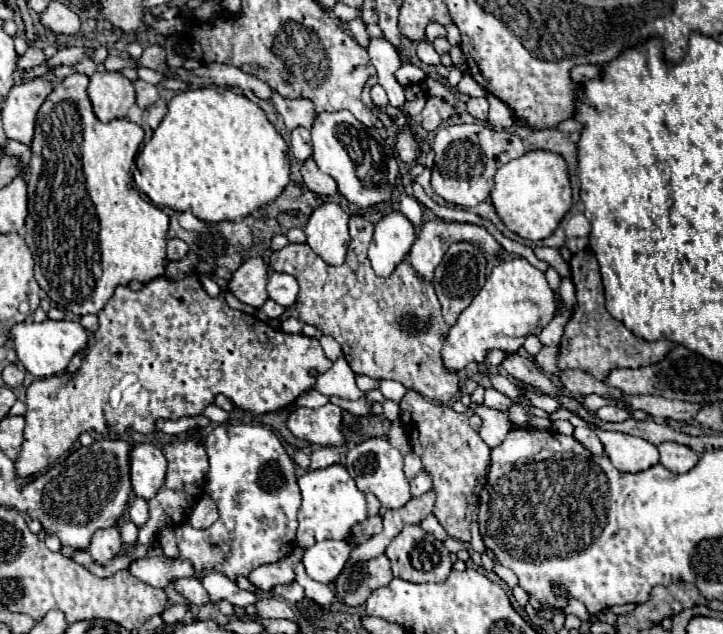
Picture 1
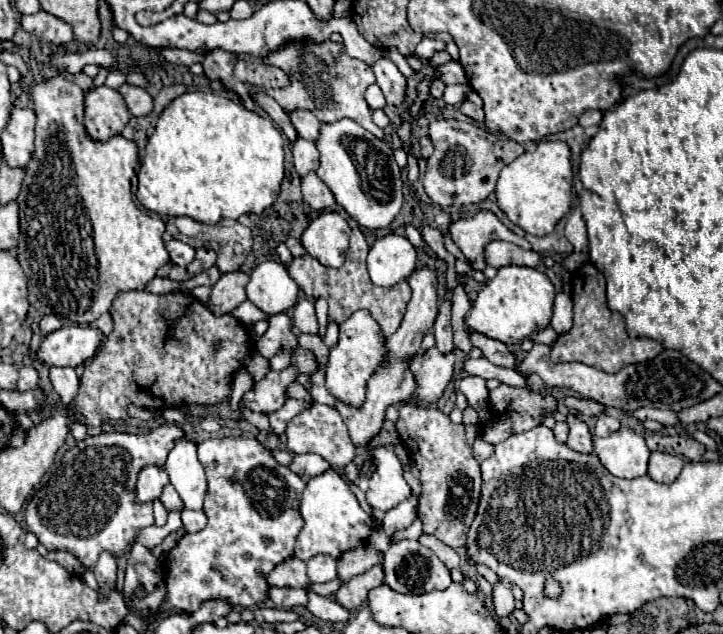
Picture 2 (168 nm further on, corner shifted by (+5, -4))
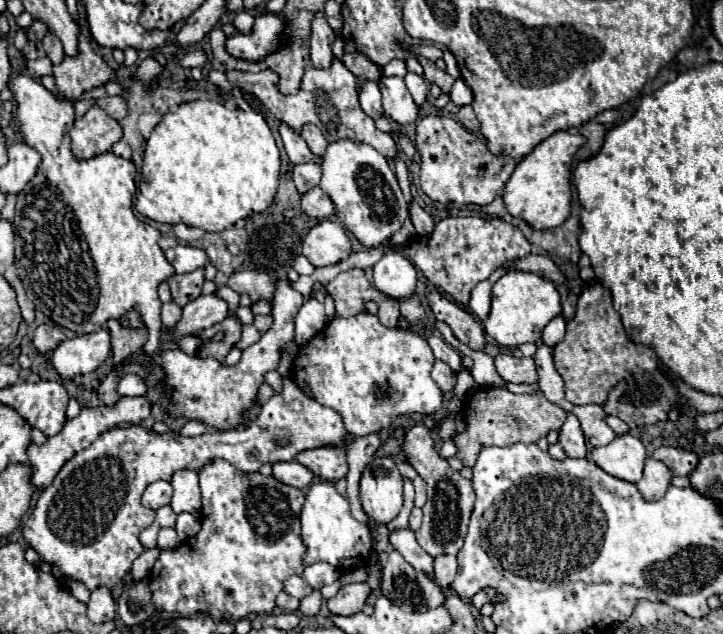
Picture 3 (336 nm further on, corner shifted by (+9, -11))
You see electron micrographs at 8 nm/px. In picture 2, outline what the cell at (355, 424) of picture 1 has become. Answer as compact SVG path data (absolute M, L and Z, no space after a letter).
M385 422L383 424L383 428L381 428L381 432L367 444L367 448L379 448L379 446L393 446L393 444L397 444L397 442L401 442L401 438L399 438L399 434L397 434L397 428L395 428L395 424L393 422Z

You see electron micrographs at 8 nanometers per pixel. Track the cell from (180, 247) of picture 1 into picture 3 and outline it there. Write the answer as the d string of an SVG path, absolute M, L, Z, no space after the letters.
M177 245L173 249L167 249L165 257L173 265L175 273L191 273L207 263L205 251L189 245Z

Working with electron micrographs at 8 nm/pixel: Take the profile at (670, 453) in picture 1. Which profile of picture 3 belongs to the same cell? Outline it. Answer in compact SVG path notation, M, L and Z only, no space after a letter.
M647 457L645 459L645 471L643 471L641 483L637 483L637 489L641 491L641 495L647 501L657 501L659 497L665 495L667 487L671 485L671 477L673 475L665 463L661 463L653 457Z

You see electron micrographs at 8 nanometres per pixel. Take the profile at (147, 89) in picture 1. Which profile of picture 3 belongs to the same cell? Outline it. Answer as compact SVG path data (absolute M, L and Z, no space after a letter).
M117 95L117 97L97 99L97 105L99 105L101 109L105 109L105 111L107 111L113 119L117 119L117 121L121 121L123 117L127 117L127 113L129 113L127 101L125 101L121 95Z

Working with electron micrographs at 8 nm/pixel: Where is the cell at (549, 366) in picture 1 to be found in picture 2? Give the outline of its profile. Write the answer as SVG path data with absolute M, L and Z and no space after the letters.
M529 376L525 378L527 386L525 388L511 388L501 384L499 388L489 392L489 412L491 412L491 422L481 426L479 438L489 442L489 444L499 444L501 440L507 440L513 434L531 430L539 426L545 420L547 414L555 414L557 410L557 400L551 400L551 388L545 386L545 382L539 376Z

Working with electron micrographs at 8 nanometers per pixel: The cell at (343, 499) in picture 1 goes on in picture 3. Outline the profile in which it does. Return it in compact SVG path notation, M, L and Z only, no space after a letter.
M315 481L305 497L305 505L301 511L301 537L307 547L303 563L331 563L339 571L347 571L353 567L365 567L373 555L373 537L365 523L353 519L349 501L335 491L331 481Z

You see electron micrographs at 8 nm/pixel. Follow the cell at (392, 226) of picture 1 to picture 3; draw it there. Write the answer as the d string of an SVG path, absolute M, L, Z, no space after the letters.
M387 251L373 265L375 287L393 299L403 299L413 295L415 281L417 281L417 271L413 263L399 251Z

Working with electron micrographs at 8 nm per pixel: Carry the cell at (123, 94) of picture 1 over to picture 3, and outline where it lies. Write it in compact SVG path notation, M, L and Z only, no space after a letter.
M93 105L79 117L71 131L71 149L77 159L91 159L99 153L111 151L111 145L121 139L121 125L105 115L101 107Z

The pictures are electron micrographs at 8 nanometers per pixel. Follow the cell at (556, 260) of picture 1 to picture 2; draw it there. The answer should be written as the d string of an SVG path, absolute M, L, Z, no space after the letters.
M481 210L471 218L459 218L451 222L449 234L475 270L485 270L485 246L493 240L513 242L527 250L531 248L525 238L511 232L493 212L487 210Z

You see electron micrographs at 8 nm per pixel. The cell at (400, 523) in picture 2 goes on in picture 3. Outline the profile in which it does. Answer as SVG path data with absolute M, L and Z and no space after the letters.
M401 527L401 529L393 529L389 531L389 545L393 549L397 549L417 571L425 571L427 575L433 577L433 557L427 555L417 539L415 539L415 533L409 529L409 527Z

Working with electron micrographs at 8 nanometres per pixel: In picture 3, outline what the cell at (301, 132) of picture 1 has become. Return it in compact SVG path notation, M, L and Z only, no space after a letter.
M299 163L293 167L293 181L299 193L305 193L319 185L321 167L317 163Z

